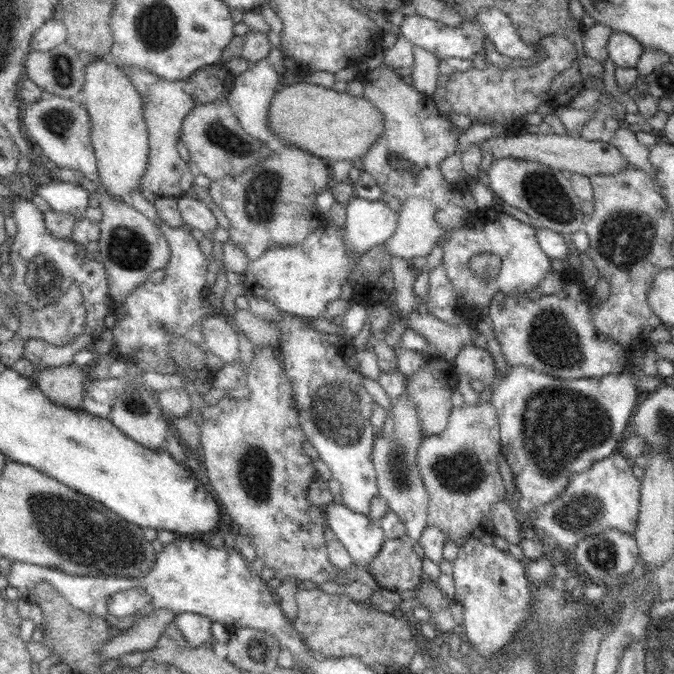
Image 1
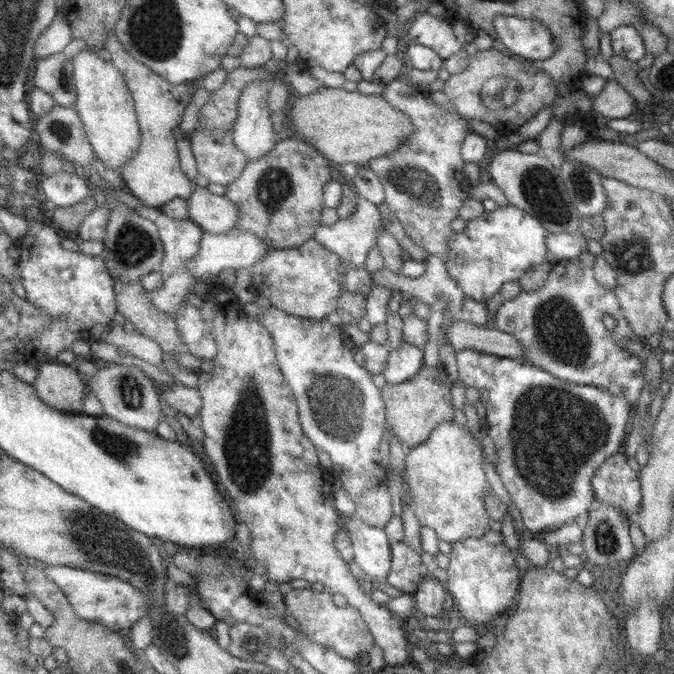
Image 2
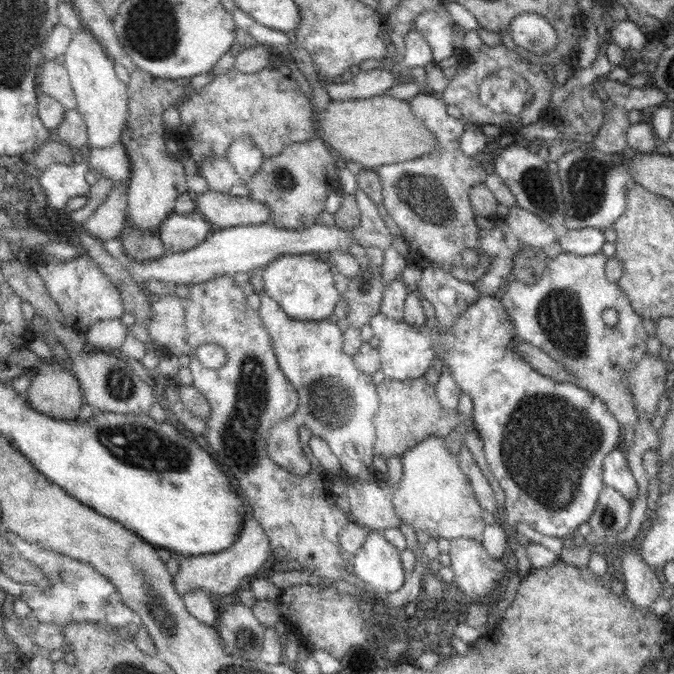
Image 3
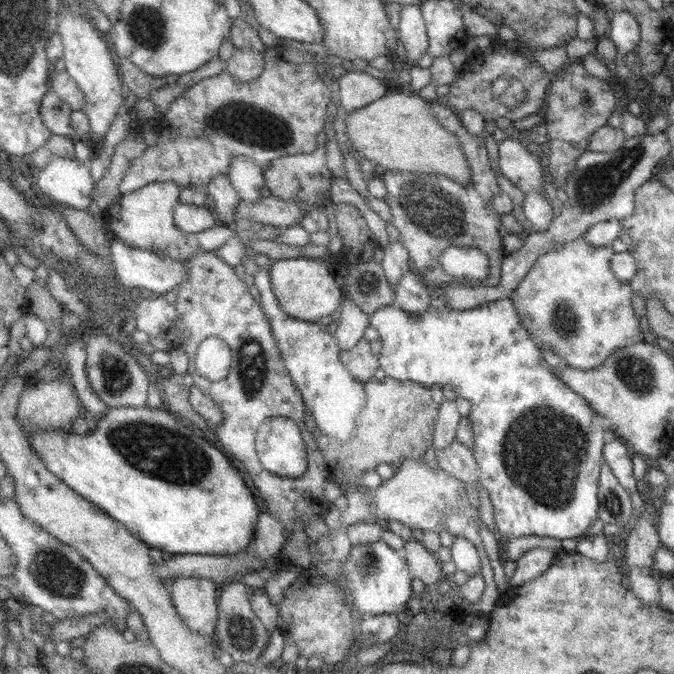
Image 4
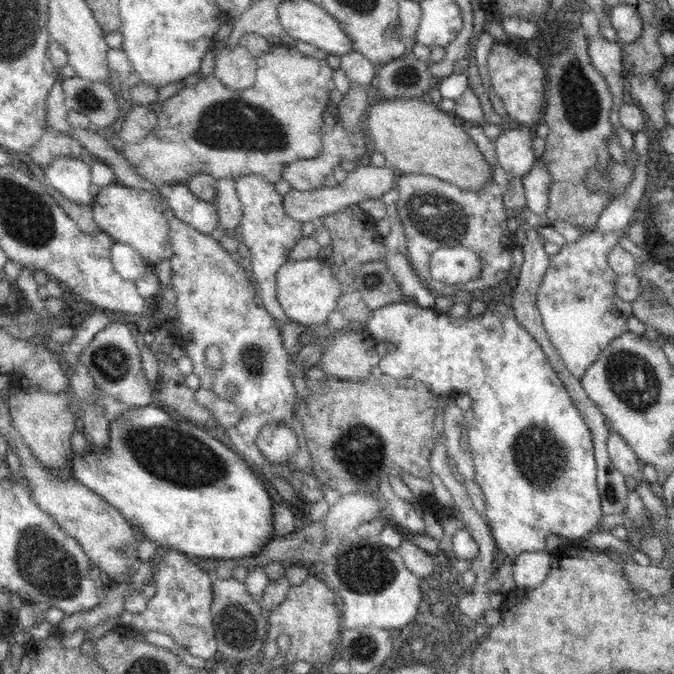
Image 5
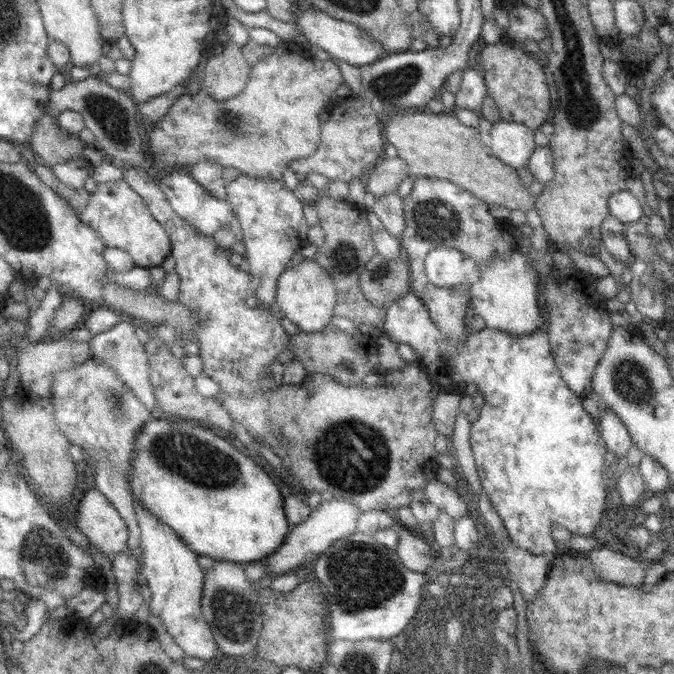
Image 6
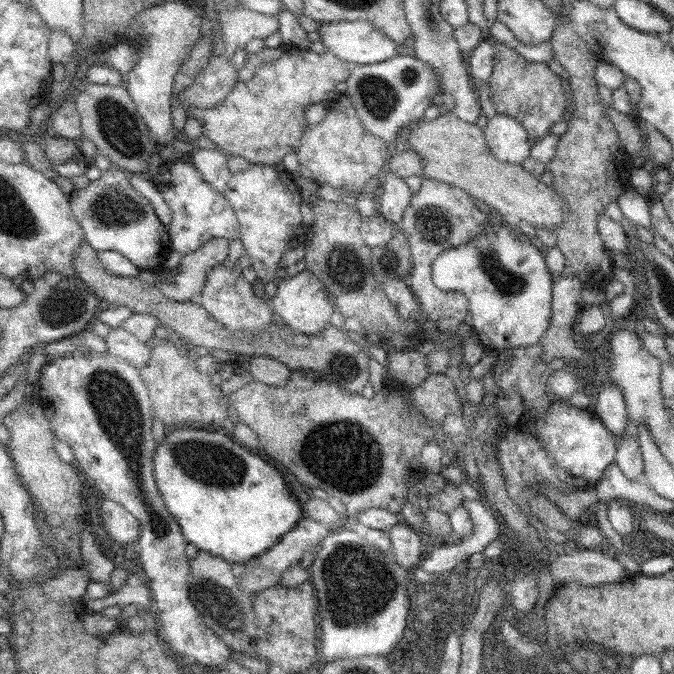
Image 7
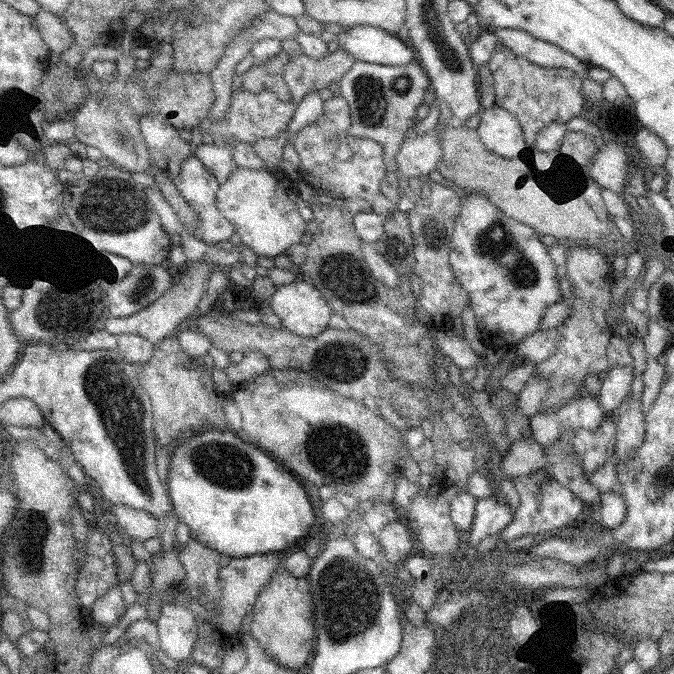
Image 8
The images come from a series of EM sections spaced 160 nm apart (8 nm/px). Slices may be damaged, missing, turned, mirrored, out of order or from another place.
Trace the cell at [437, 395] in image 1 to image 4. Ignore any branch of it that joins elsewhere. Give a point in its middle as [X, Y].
[398, 425]

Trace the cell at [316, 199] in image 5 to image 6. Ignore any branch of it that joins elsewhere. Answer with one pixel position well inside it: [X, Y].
[385, 177]

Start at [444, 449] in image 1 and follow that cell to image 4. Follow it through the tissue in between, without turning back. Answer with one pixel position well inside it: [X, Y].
[428, 499]

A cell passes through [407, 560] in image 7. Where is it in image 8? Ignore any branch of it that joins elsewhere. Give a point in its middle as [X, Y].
[397, 541]

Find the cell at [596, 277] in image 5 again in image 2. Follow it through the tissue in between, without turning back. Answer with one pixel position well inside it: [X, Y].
[561, 327]

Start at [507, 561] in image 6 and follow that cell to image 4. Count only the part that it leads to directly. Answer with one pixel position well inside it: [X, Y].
[530, 565]

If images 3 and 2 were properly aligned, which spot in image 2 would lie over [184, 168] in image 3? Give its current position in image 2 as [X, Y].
[184, 168]

